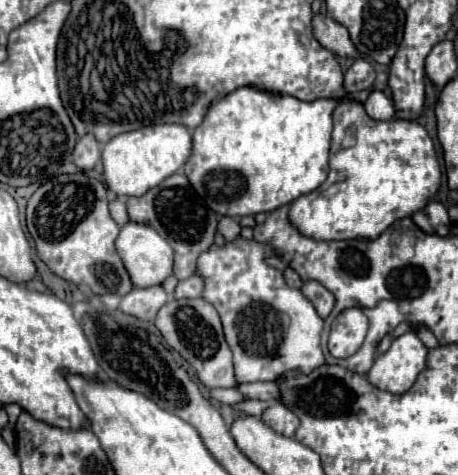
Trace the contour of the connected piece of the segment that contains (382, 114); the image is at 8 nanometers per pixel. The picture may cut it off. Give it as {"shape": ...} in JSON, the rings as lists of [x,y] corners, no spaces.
{"shape":[[[384,93],[370,95],[364,103],[364,109],[368,111],[372,119],[392,119],[394,117],[394,105]]]}

